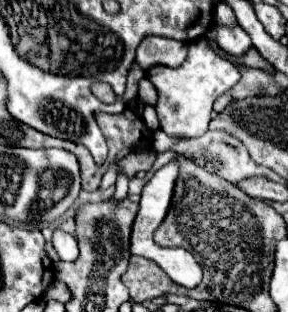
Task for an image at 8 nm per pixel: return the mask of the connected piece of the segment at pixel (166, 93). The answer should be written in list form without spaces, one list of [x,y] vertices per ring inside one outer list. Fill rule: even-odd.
[[[199,38],[197,42],[189,44],[187,58],[179,68],[153,66],[149,68],[147,78],[153,82],[159,94],[159,100],[155,104],[159,128],[173,138],[197,138],[207,132],[215,98],[231,90],[239,82],[241,72],[229,60],[217,58],[209,42],[205,38]]]

